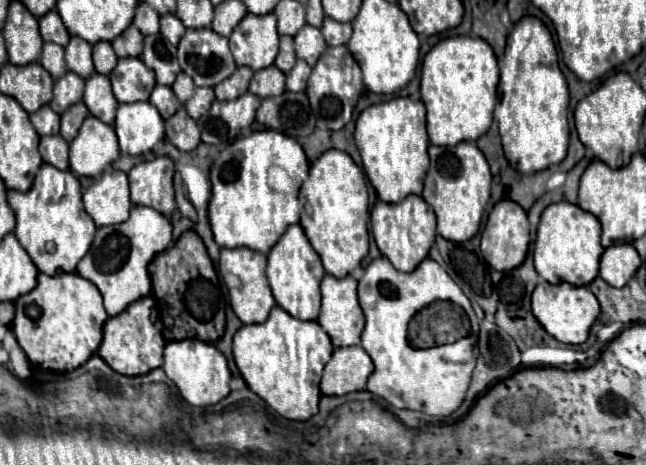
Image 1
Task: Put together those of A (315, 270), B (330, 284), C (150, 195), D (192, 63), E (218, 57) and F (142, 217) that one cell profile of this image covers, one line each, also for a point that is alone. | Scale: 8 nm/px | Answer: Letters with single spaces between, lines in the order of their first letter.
A
B
C
D E
F

